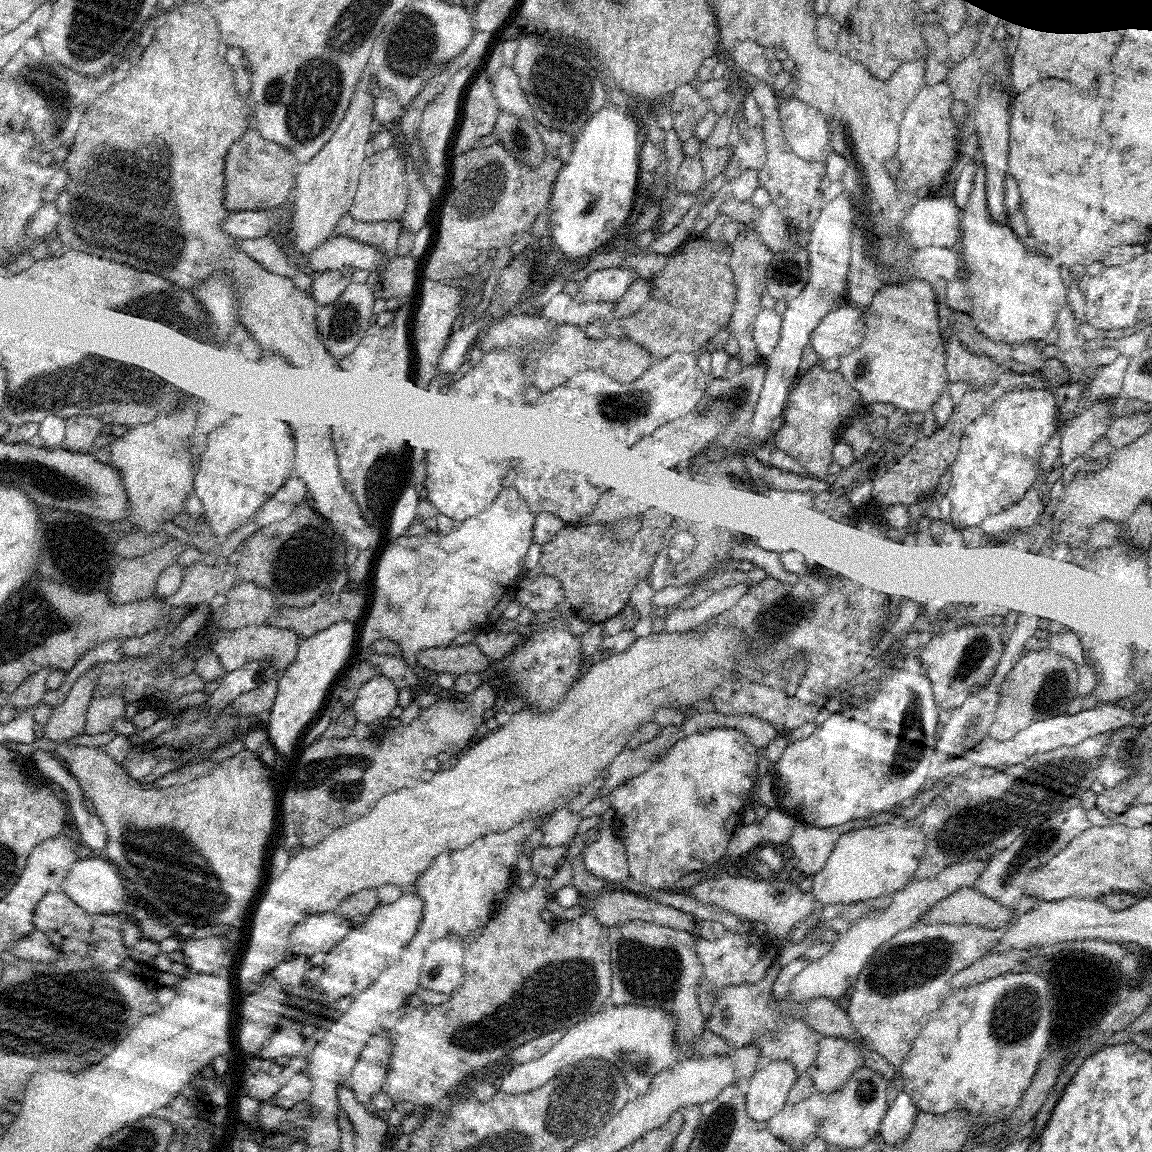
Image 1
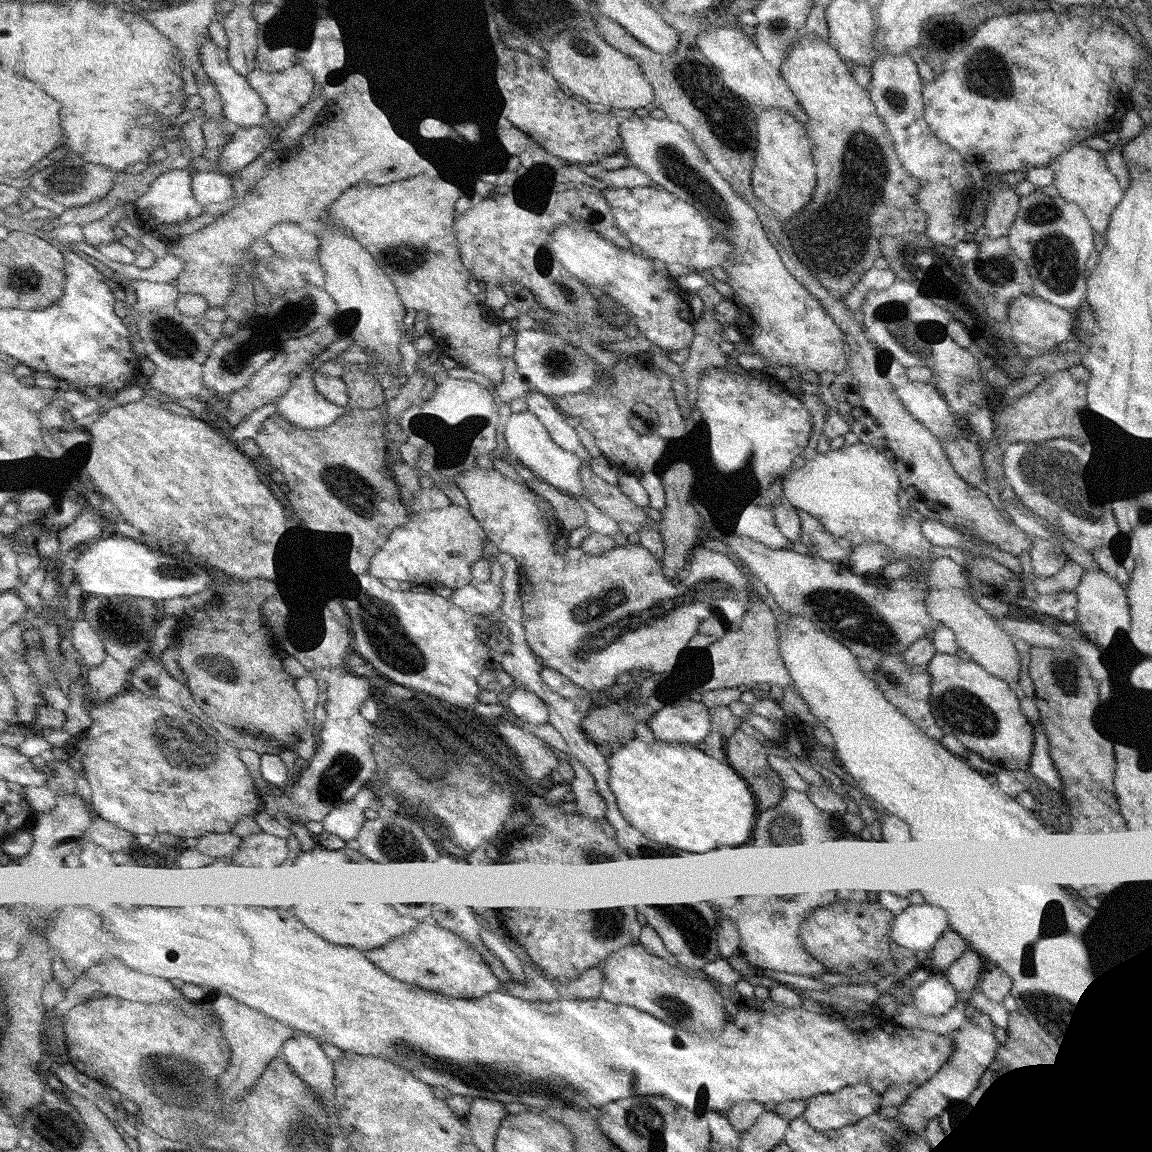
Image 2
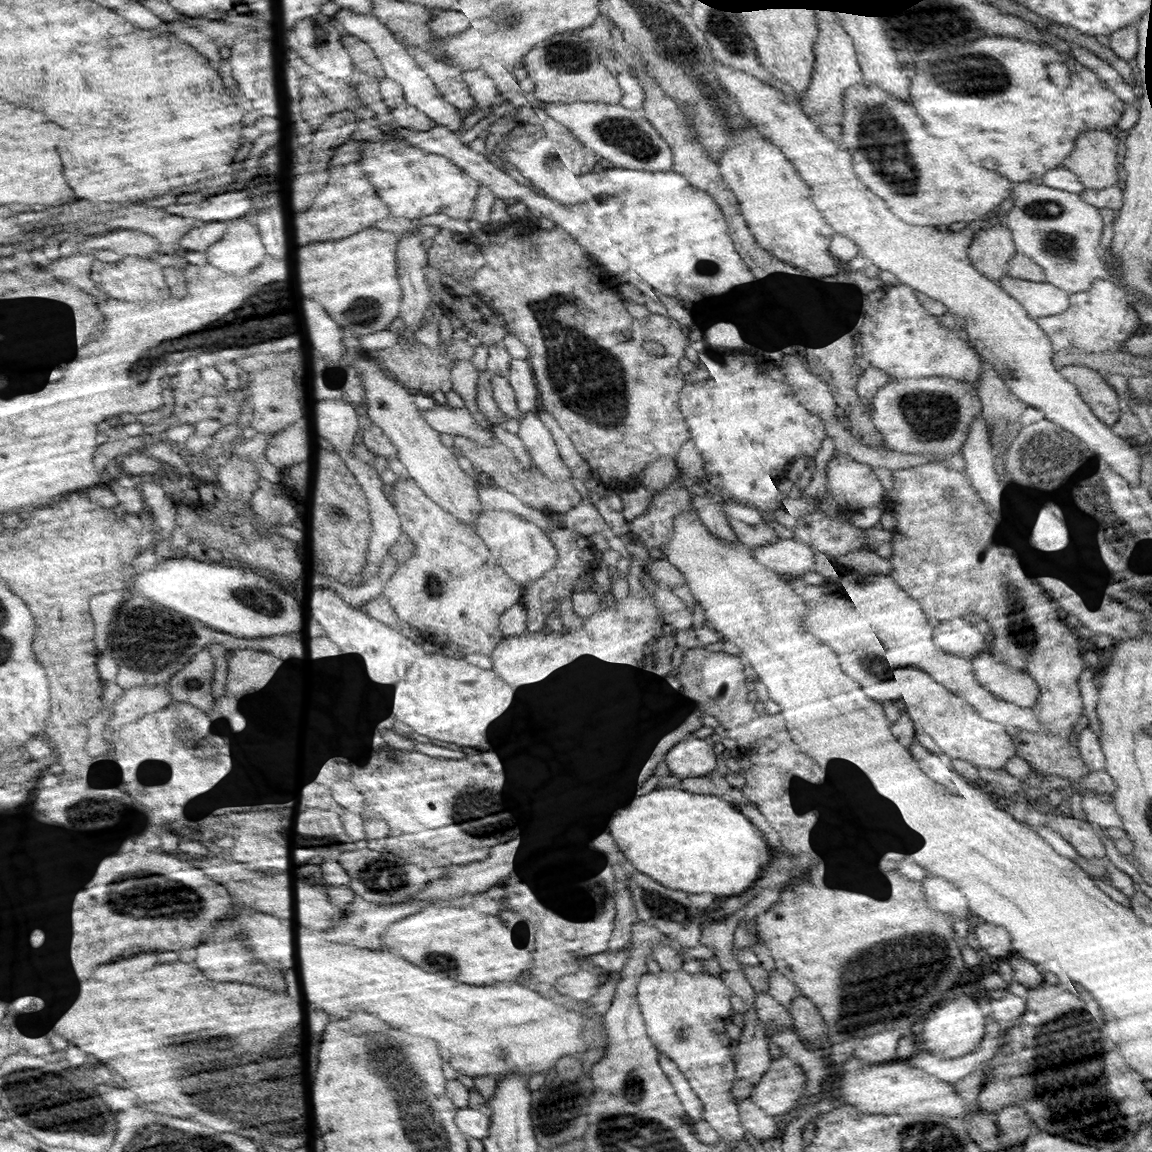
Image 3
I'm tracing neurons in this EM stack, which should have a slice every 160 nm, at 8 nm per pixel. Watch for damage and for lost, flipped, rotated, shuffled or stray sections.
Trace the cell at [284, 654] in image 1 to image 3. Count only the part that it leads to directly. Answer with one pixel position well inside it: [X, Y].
[638, 1128]

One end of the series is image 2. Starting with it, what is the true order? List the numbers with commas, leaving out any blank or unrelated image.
2, 3, 1

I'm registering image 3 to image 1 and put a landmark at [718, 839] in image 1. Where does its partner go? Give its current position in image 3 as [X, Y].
[776, 377]

